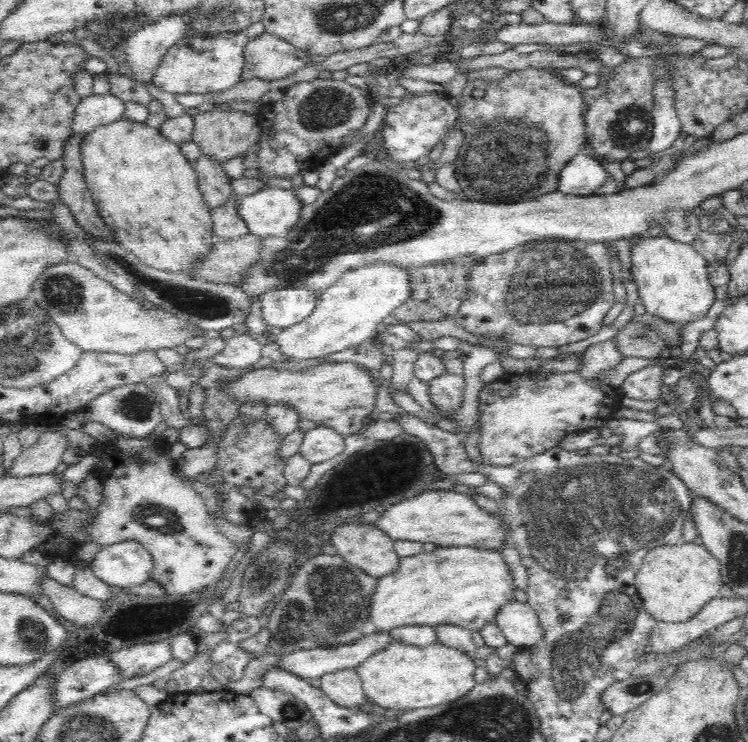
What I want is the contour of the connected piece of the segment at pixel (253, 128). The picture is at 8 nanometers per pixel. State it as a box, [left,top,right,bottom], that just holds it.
[193,107,263,163]

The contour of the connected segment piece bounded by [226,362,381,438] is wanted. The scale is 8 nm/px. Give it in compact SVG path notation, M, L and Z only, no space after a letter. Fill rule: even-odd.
M334 362L293 373L254 369L230 383L226 389L235 392L242 402L254 398L261 398L270 404L286 402L286 405L296 407L302 418L322 424L345 438L360 433L368 424L370 415L377 411L376 398L380 388L380 377L374 378L363 364Z

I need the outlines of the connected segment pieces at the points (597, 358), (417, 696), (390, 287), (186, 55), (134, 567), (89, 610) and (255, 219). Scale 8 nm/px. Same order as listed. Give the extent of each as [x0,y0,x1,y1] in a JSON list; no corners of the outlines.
[[578,339,623,378],[359,641,479,712],[274,265,411,361],[153,33,249,94],[90,541,155,589],[38,572,101,629],[239,188,304,237]]

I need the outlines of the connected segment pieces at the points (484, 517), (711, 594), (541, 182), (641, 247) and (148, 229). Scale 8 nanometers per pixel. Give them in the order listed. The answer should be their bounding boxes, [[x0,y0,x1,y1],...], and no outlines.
[[372,490,504,549],[636,542,721,622],[454,68,586,203],[632,237,716,324],[80,114,216,273]]

